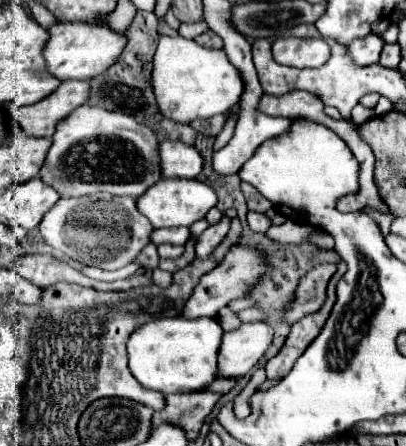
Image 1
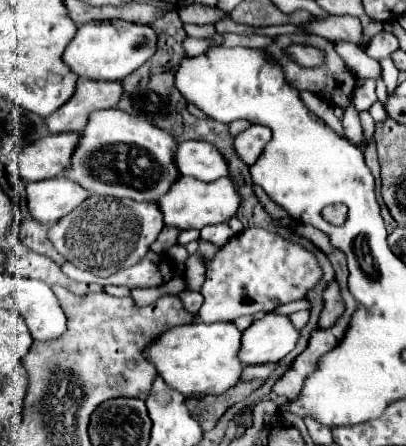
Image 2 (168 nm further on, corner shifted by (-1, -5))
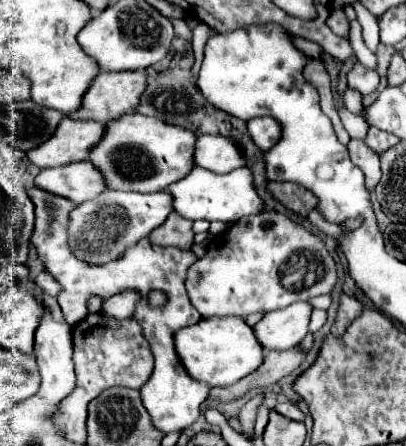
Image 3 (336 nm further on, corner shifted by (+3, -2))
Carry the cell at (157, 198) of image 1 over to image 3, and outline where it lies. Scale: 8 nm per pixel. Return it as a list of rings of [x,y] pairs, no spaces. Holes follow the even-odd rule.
[[[193,167],[187,177],[167,187],[169,195],[173,197],[173,211],[183,215],[183,219],[205,219],[205,221],[227,221],[235,223],[245,215],[255,215],[261,211],[263,201],[255,193],[253,177],[247,167],[239,167],[225,175],[215,175],[201,167]]]

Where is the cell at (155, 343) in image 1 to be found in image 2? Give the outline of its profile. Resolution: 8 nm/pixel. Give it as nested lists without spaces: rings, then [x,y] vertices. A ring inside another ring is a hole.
[[[191,322],[185,326],[175,326],[161,334],[147,350],[147,358],[155,362],[155,368],[165,382],[179,390],[181,394],[193,396],[207,396],[207,394],[223,394],[235,384],[241,382],[243,364],[239,360],[241,350],[241,330],[235,328],[233,322]]]

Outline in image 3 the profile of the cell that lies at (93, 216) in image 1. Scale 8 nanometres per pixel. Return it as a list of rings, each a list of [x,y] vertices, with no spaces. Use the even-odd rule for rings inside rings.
[[[107,189],[97,199],[81,203],[71,211],[67,225],[67,243],[79,261],[91,265],[105,265],[119,259],[123,251],[139,243],[139,239],[147,237],[155,227],[161,227],[171,211],[171,195],[165,191],[143,195]]]

